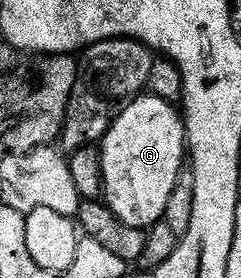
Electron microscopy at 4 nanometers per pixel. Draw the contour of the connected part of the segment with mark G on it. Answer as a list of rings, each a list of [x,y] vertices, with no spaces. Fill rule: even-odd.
[[[149,94],[131,99],[117,113],[114,123],[100,141],[100,151],[104,174],[104,203],[110,207],[112,214],[116,214],[116,218],[120,218],[120,222],[128,222],[128,226],[143,230],[153,228],[165,217],[168,198],[172,198],[172,190],[176,190],[176,182],[182,177],[184,165],[188,160],[186,125],[179,109]]]

